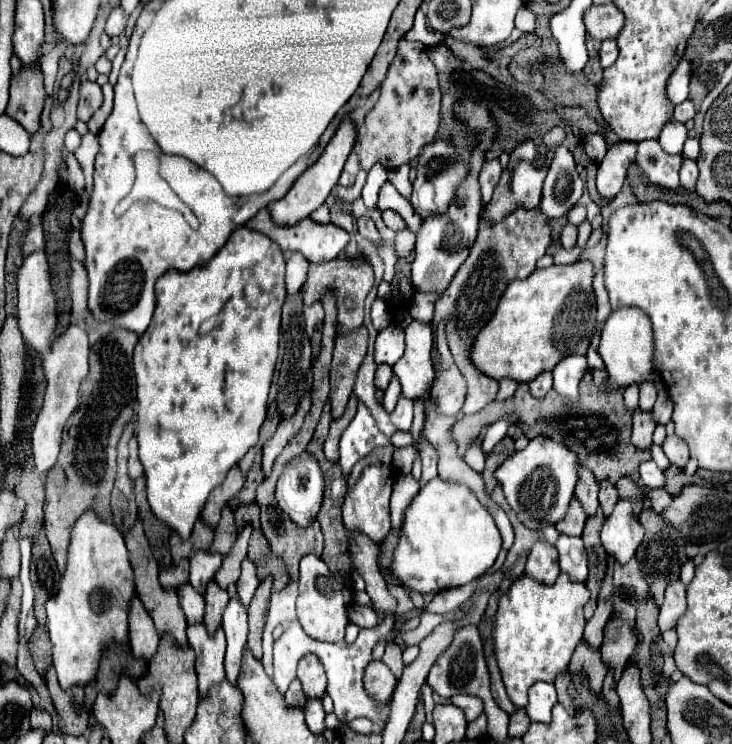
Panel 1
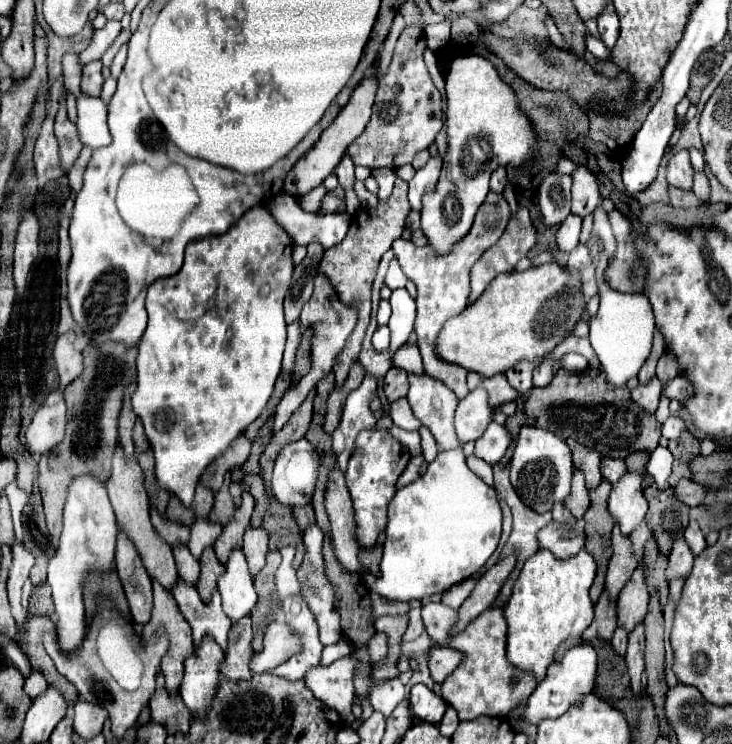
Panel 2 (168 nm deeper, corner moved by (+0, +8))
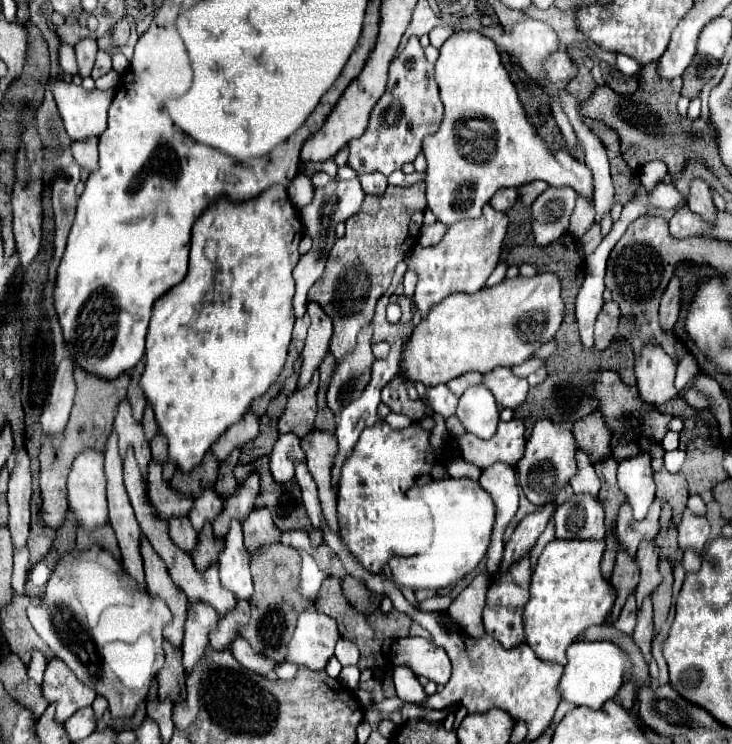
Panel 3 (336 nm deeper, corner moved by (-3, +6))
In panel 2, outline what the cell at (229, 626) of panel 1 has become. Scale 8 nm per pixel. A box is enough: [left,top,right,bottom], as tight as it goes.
[218,549,258,623]

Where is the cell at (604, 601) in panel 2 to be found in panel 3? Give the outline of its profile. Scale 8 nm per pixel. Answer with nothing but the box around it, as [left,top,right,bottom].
[605,549,637,625]

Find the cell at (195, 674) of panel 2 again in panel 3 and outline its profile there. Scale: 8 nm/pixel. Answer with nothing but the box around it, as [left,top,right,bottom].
[181,605,219,675]

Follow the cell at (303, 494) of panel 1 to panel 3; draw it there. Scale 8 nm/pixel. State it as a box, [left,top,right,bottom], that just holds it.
[271,433,305,483]

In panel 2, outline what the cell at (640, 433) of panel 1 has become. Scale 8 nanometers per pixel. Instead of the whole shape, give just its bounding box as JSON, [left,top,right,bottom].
[632,377,662,413]

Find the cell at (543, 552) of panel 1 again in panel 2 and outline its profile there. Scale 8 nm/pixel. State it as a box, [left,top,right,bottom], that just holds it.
[538,521,586,557]

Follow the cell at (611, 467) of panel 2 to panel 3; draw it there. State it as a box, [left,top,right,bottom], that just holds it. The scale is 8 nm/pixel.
[613,441,639,463]

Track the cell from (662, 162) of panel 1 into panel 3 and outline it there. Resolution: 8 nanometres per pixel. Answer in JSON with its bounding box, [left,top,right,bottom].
[687,177,715,223]

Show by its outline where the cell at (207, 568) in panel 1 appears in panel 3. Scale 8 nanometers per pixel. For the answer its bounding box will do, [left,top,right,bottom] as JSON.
[189,489,223,533]

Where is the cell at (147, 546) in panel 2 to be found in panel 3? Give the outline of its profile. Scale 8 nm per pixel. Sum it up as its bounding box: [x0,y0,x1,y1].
[115,401,151,481]

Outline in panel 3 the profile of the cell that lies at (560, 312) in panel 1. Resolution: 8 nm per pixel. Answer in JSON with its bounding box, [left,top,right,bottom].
[401,273,565,387]

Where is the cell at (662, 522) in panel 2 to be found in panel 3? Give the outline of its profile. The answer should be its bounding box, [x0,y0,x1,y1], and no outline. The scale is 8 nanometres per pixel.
[655,469,687,523]

